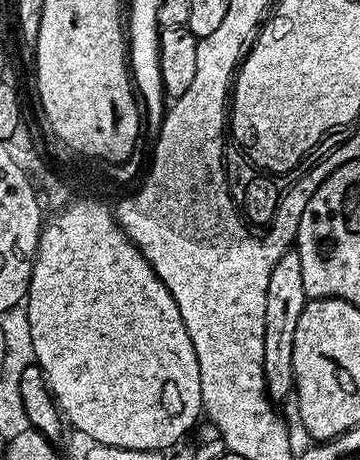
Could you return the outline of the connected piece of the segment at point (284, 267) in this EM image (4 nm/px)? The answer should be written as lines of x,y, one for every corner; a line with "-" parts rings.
292,248
284,252
281,260
273,264
273,272
269,272
269,288
265,288
265,356
263,357
263,375
267,385
267,397
272,400
292,397
295,388
293,376
293,336
297,333
297,320
301,320
301,312
305,312
308,304
305,292
305,280
301,276
301,256
298,249

